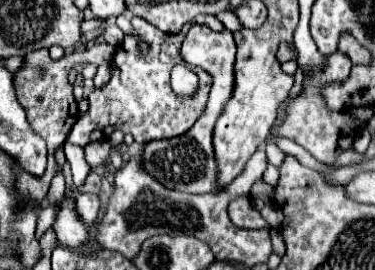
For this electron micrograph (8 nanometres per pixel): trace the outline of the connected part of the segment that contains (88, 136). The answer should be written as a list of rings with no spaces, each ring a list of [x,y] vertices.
[[[133,17],[131,25],[137,31],[137,37],[145,39],[151,45],[149,55],[141,57],[135,47],[137,37],[133,37],[131,33],[125,35],[123,43],[117,47],[113,61],[111,61],[113,79],[103,89],[95,89],[87,97],[89,111],[75,121],[75,125],[67,137],[67,143],[85,147],[91,141],[101,141],[101,137],[97,137],[97,131],[103,133],[105,129],[107,131],[121,129],[123,133],[131,133],[137,143],[147,143],[153,139],[169,139],[169,137],[177,137],[177,135],[185,133],[205,111],[207,95],[211,89],[209,73],[205,73],[199,67],[191,67],[199,75],[199,91],[197,91],[195,99],[191,99],[191,101],[183,101],[183,99],[175,97],[175,93],[171,91],[171,85],[169,85],[171,69],[179,63],[185,65],[185,61],[179,55],[179,49],[181,49],[181,41],[184,40],[191,23],[187,23],[181,33],[175,35],[164,33],[157,27],[149,25],[149,22],[143,21],[141,17]]]

